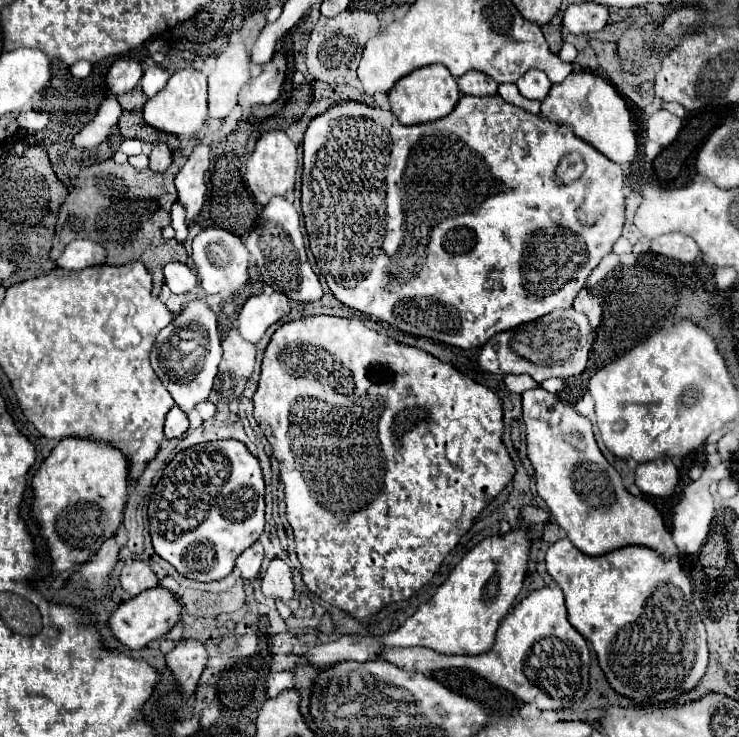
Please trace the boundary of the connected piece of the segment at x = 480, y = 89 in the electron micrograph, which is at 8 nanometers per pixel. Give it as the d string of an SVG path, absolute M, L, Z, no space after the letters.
M468 71L462 77L456 79L458 87L466 95L492 95L498 89L498 83L490 79L490 75L484 75L482 71Z

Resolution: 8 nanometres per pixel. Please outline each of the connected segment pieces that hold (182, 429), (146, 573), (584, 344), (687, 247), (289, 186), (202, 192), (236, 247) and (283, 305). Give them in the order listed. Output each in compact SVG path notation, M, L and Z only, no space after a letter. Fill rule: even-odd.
M174 405L174 407L168 411L168 415L166 415L166 421L164 421L164 435L166 435L168 439L180 437L182 433L186 433L188 427L190 427L190 423L188 423L186 413L178 411L178 405Z
M134 559L130 565L124 567L120 583L122 583L122 589L128 591L134 597L134 595L138 595L138 593L142 593L146 589L156 587L158 577L156 577L156 573L152 571L152 567L146 561Z
M566 309L566 311L558 311L558 321L556 321L556 313L548 313L538 321L530 321L512 331L502 331L494 335L480 349L476 361L482 371L496 375L528 373L538 383L548 377L568 379L580 375L586 369L592 341L594 341L594 331L588 327L588 319L574 309Z
M678 231L656 237L652 241L652 251L678 259L680 263L694 263L698 257L702 257L698 243L692 237L688 237L686 233L678 233Z
M268 131L258 139L254 153L250 155L250 159L247 159L244 179L256 203L266 205L276 195L288 197L288 193L294 189L294 173L296 173L294 141L284 131Z
M198 143L188 157L186 165L176 175L178 201L186 205L186 223L192 225L198 217L200 209L207 197L208 188L204 183L204 175L211 166L210 149L204 143Z
M202 227L202 233L194 237L192 261L200 285L208 295L218 295L228 301L236 297L240 303L246 301L246 247L240 247L244 245L244 237L246 235L240 237L220 227ZM222 243L228 243L228 247L220 247Z
M260 293L244 303L236 327L246 341L258 343L266 329L274 325L278 319L282 319L286 313L290 313L290 301L286 295Z

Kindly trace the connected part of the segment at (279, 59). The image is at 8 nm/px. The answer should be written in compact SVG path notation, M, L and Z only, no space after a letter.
M278 51L276 57L264 67L264 71L258 77L250 79L246 87L240 91L238 105L242 109L252 109L254 105L260 103L274 103L280 97L284 75L286 75L286 61L284 53Z

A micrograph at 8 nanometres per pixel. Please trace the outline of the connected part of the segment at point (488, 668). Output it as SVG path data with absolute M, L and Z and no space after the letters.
M546 585L532 591L522 599L500 623L494 647L486 653L464 657L464 655L442 655L426 647L408 649L382 649L382 659L406 669L406 671L436 671L448 667L470 669L492 685L506 689L524 703L536 703L538 709L560 709L582 699L588 691L588 667L590 651L586 639L570 625L564 607L564 595L558 585Z

